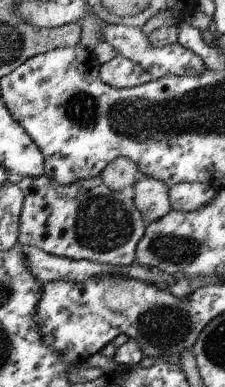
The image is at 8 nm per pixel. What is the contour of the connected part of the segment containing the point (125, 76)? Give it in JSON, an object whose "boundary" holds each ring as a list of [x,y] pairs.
{"boundary":[[[118,55],[99,68],[102,82],[117,89],[129,89],[154,80],[153,76],[136,62]]]}

